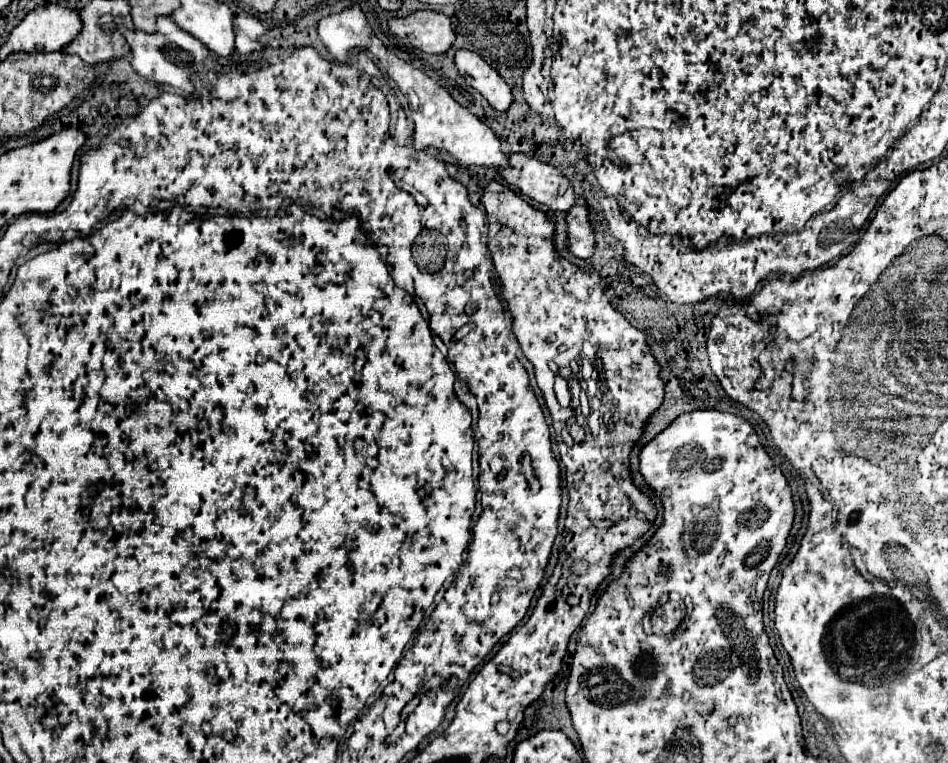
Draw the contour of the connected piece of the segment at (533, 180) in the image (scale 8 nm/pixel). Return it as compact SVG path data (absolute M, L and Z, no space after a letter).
M510 153L508 159L510 167L496 171L522 195L546 205L552 211L568 211L576 203L570 181L556 167L524 153Z

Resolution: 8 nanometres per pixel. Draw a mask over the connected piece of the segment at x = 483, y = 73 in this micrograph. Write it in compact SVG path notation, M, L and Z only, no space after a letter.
M458 49L454 55L454 63L460 75L466 79L466 83L480 91L496 111L506 111L510 107L510 85L478 53Z

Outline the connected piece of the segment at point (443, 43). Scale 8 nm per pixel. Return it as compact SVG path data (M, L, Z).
M432 9L412 11L406 17L392 17L388 19L388 29L398 37L410 35L410 43L424 53L446 53L454 43L450 19Z

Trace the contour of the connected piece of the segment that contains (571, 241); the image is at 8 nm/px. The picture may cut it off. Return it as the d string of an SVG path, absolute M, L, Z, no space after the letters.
M574 205L566 213L566 229L568 229L568 251L580 259L586 259L594 251L594 233L588 223L588 209L584 205Z

